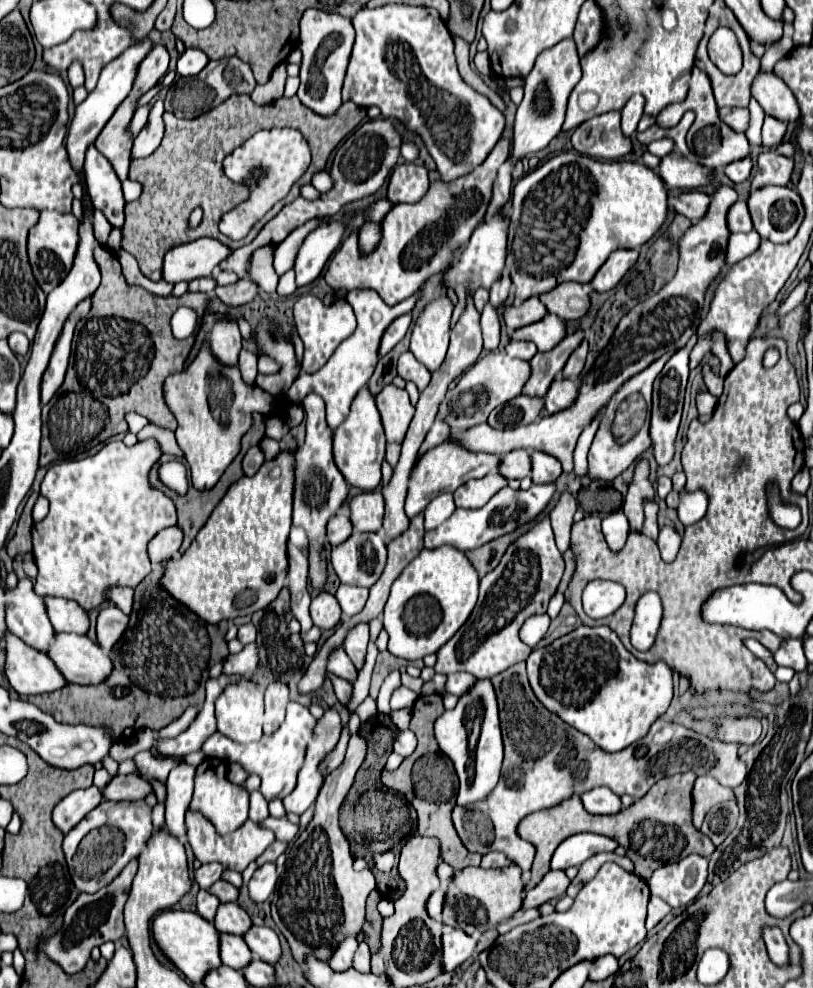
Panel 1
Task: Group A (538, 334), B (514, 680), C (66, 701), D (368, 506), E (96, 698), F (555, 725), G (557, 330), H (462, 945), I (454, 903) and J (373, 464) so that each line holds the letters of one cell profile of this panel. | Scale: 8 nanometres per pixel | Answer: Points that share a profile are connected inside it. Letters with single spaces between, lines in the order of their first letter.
A G
B F
C E
D
H
I
J

